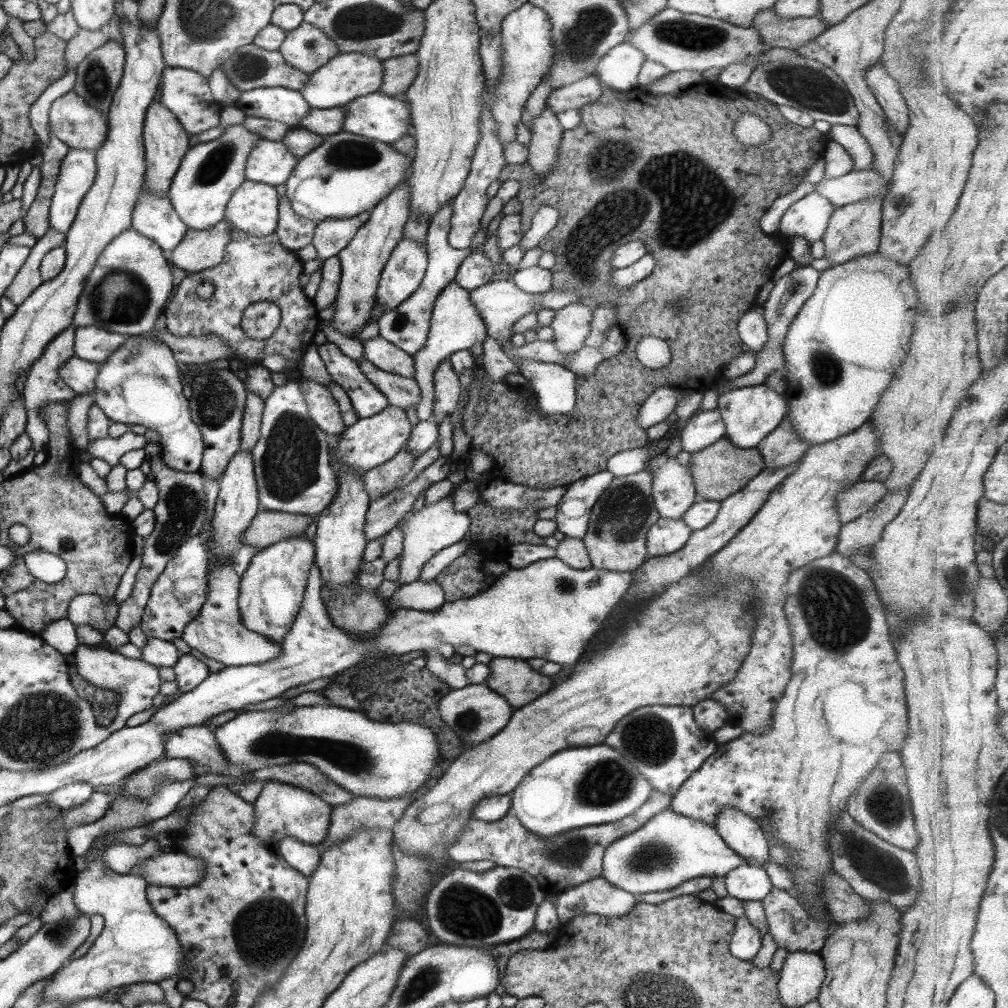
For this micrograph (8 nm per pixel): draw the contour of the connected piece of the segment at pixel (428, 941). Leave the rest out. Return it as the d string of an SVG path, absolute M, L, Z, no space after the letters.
M404 919L393 924L388 933L386 944L406 952L407 956L415 955L434 943L429 931L423 929L421 923Z

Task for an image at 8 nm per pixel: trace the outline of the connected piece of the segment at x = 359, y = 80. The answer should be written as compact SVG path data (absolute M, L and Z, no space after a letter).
M355 52L337 54L327 61L321 68L309 74L308 81L300 88L300 95L309 104L310 108L330 109L343 107L348 102L377 92L382 83L382 61L375 60L371 56Z

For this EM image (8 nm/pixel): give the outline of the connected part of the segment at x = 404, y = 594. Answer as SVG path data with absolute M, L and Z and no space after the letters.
M434 580L415 581L401 585L386 601L388 609L391 609L392 612L395 608L429 612L444 603L444 592Z

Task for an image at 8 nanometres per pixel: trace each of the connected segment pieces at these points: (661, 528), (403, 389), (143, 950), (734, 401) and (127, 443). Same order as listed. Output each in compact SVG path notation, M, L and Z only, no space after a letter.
M659 517L649 528L646 534L647 558L670 555L683 548L689 536L690 528L682 519L666 519Z
M363 358L355 362L365 378L385 396L388 406L405 410L419 402L420 391L412 378L379 370Z
M99 853L85 863L85 868L78 871L74 880L73 902L77 910L85 915L99 914L104 923L99 936L91 943L91 946L79 958L70 960L61 965L45 983L42 988L40 1002L71 1002L95 996L104 992L135 983L156 983L158 980L166 979L184 967L184 960L179 941L168 925L159 918L148 905L145 888L147 883L138 875L115 874L111 872L103 862L102 854Z
M763 383L723 392L719 395L716 409L722 416L724 438L741 449L756 447L782 421L788 410L785 396L775 394Z
M127 430L117 438L107 437L89 441L84 457L93 457L105 461L112 467L118 464L125 452L142 449L145 441L145 435L138 435Z

